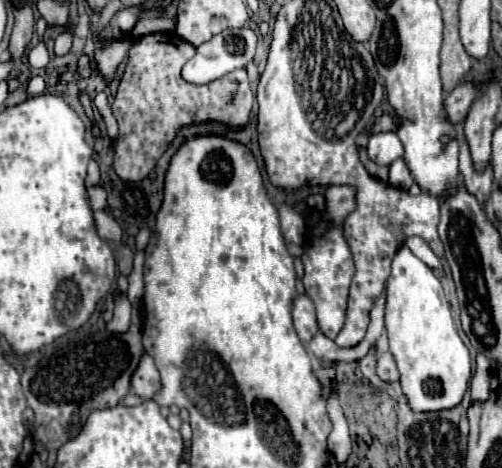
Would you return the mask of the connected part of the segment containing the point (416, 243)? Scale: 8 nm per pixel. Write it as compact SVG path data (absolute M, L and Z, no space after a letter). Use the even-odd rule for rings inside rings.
M409 237L409 239L405 241L405 245L407 245L419 259L423 259L423 263L427 263L429 267L433 267L437 273L443 273L437 255L431 251L431 247L429 247L429 243L427 243L425 239L421 239L421 237Z

